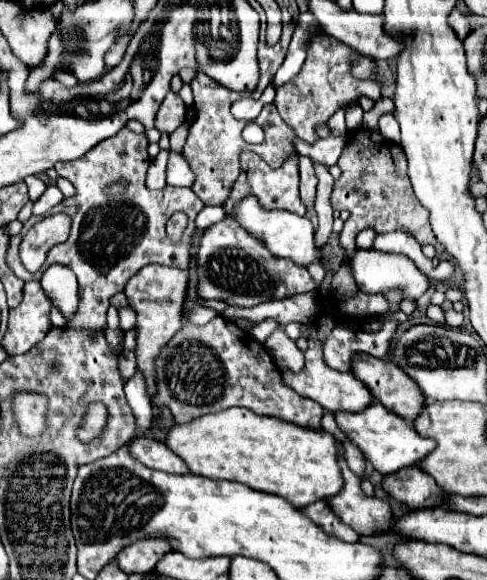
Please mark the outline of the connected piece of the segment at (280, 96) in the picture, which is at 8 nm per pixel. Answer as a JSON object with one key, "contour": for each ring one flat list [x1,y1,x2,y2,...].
{"contour":[[316,36,312,38,312,46,308,48,308,58,302,66,302,70,296,74,296,78,288,80,284,86,276,88,274,106,278,108,280,118,294,128,296,136,308,144,314,144,318,140,316,136,316,124,326,122,338,108,342,108,346,102,354,102,360,96,368,96,372,100,378,100,380,86,376,82,366,80,354,80,350,76,350,58,358,56,356,50,350,50,342,42,330,36]]}

